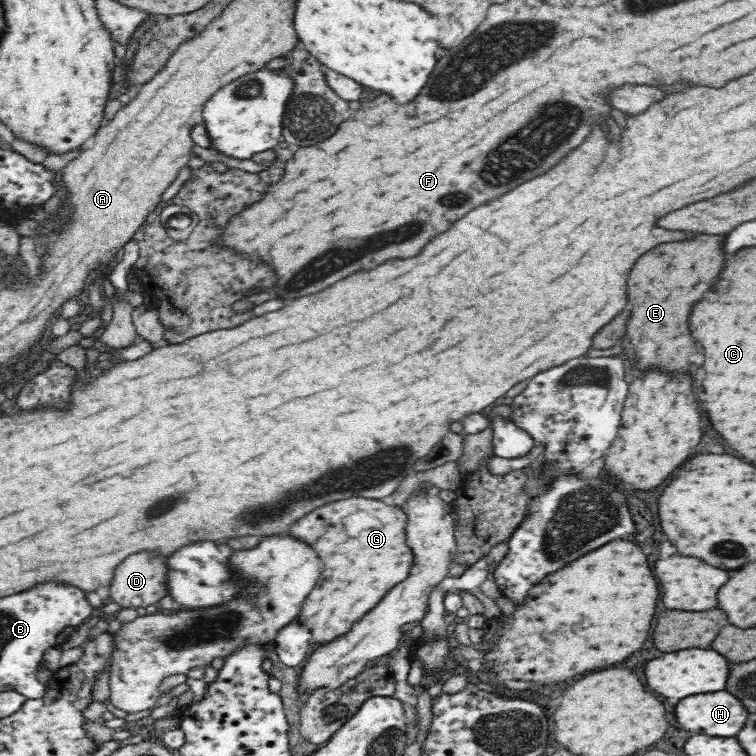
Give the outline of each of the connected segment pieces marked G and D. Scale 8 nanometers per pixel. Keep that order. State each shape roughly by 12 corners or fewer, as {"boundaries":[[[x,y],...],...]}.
{"boundaries":[[[354,496],[290,526],[324,568],[313,646],[410,576],[403,507]],[[150,554],[114,572],[109,600],[148,608],[167,595],[166,567]]]}

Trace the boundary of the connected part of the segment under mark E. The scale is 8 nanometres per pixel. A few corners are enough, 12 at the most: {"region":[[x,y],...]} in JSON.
{"region":[[696,234],[630,272],[634,370],[696,354],[690,312],[714,290],[726,236]]}

